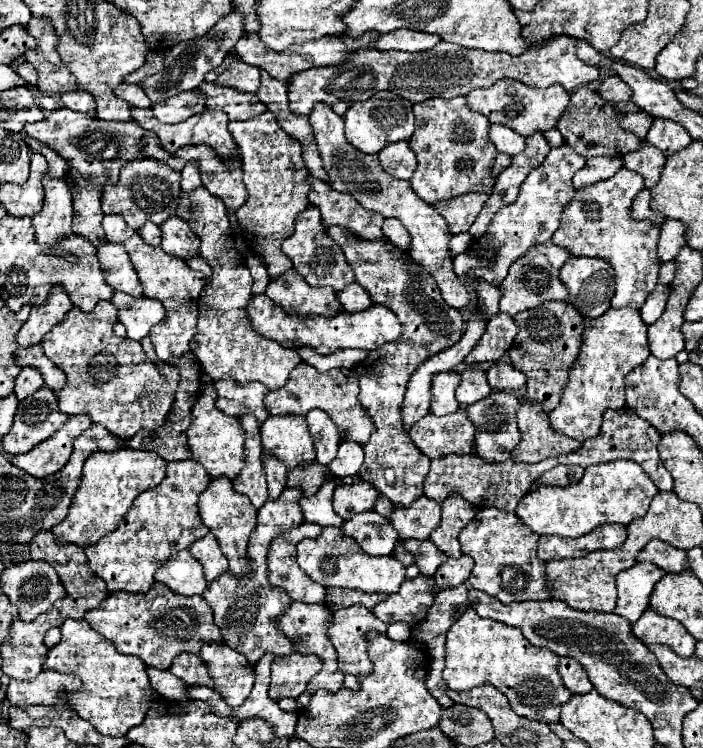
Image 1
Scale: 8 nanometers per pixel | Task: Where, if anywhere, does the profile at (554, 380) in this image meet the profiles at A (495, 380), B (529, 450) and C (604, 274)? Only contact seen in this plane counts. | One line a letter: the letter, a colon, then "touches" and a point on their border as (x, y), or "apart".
A: touches (523, 373)
B: touches (537, 403)
C: touches (577, 310)

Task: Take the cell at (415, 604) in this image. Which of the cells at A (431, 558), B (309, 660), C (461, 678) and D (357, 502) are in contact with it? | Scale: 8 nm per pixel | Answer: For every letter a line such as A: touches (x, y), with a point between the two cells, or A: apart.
A: touches (426, 575)
B: apart
C: apart
D: apart

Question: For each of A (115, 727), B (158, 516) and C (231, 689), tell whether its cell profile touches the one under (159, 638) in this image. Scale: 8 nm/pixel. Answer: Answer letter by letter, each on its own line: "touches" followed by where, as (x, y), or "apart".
A: touches (113, 643)
B: touches (131, 592)
C: touches (207, 642)

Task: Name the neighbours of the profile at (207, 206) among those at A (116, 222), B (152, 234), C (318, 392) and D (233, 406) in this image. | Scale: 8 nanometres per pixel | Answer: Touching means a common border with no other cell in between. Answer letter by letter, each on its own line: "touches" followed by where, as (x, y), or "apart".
A: touches (197, 319)
B: apart
C: touches (287, 378)
D: touches (243, 384)

